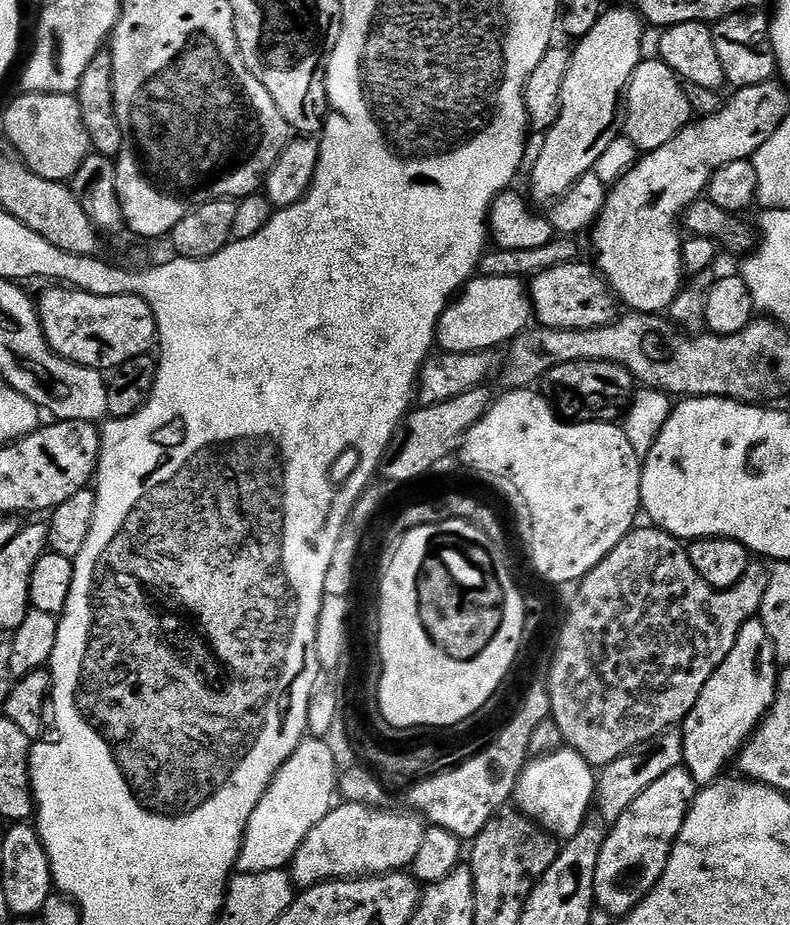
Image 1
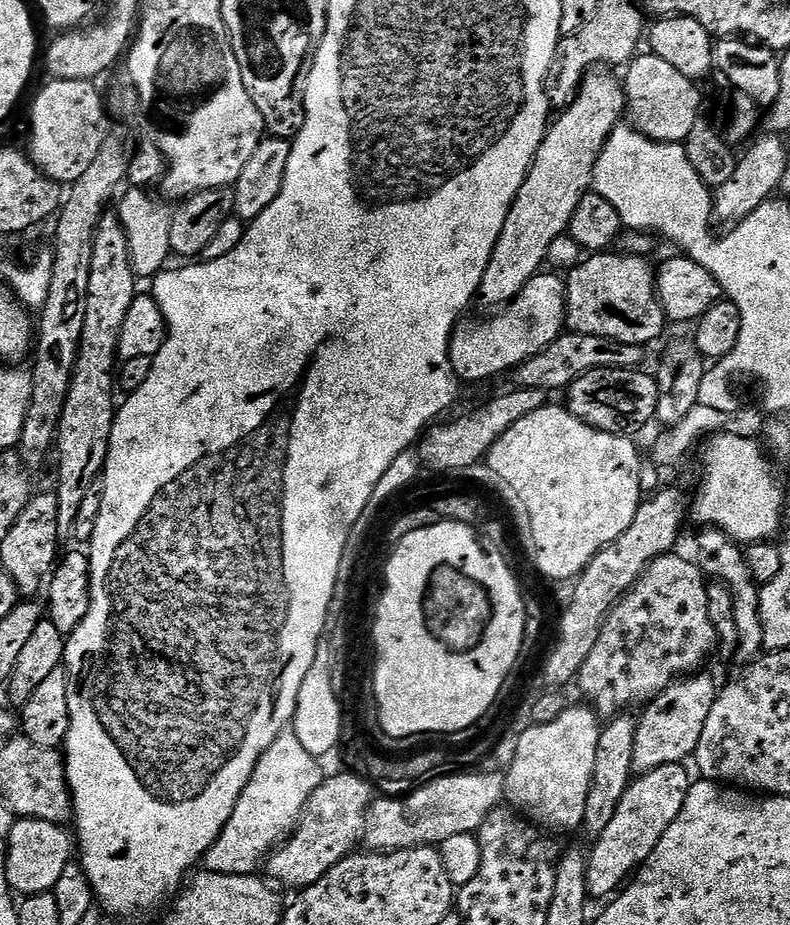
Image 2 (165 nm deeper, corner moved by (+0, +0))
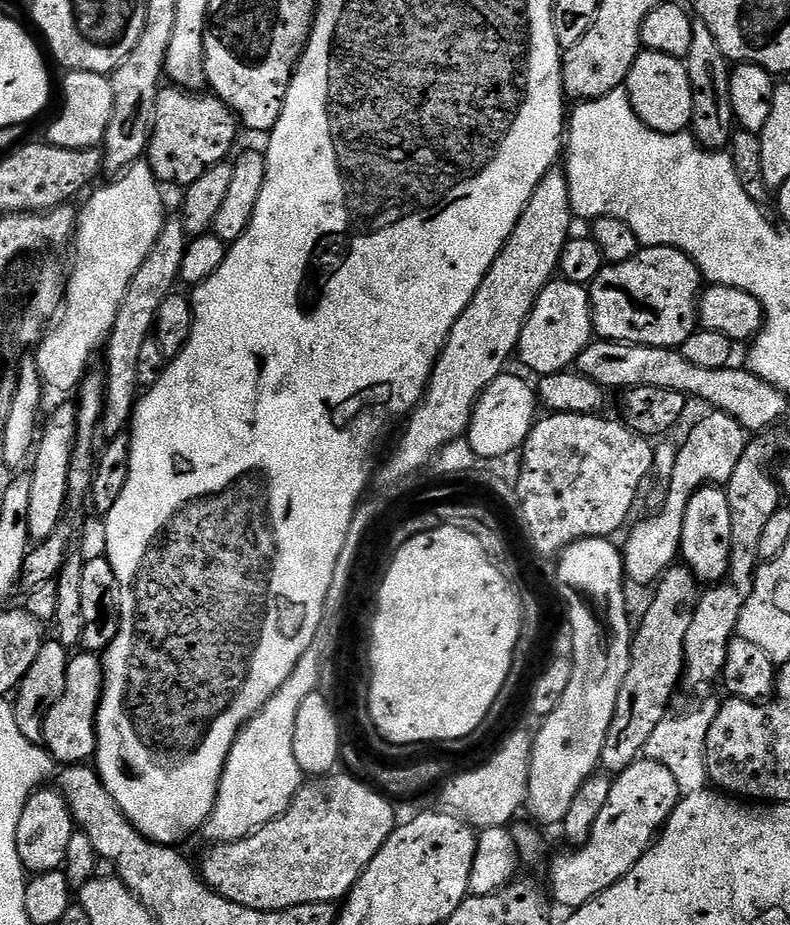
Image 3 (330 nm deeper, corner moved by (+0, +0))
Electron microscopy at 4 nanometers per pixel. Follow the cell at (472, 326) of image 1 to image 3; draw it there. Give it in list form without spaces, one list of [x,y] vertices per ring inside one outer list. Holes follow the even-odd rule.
[[[563,278],[549,280],[538,294],[535,306],[530,310],[522,326],[518,360],[537,377],[558,374],[571,369],[576,359],[594,339],[590,292],[583,284],[575,284]]]

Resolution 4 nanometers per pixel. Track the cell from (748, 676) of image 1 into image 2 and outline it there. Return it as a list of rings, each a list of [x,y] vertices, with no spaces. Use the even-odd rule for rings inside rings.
[[[705,527],[704,532],[696,540],[696,552],[701,572],[705,577],[715,578],[725,584],[734,598],[734,623],[738,625],[739,659],[751,662],[765,651],[764,631],[762,630],[762,614],[760,613],[760,589],[752,577],[745,549],[728,535],[717,528]]]

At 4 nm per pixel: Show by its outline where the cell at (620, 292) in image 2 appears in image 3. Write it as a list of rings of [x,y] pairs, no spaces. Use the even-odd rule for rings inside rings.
[[[644,246],[626,262],[605,263],[590,283],[592,327],[602,340],[679,350],[698,331],[701,291],[700,268],[686,253],[666,246]]]

